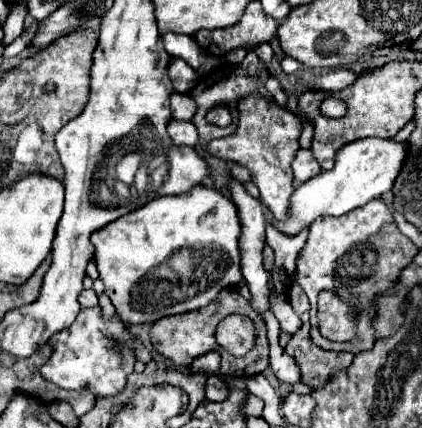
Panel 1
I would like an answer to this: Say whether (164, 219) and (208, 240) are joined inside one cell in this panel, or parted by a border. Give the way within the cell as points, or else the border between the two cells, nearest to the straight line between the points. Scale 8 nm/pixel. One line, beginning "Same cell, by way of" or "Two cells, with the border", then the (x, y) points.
Same cell, by way of (186, 231)

